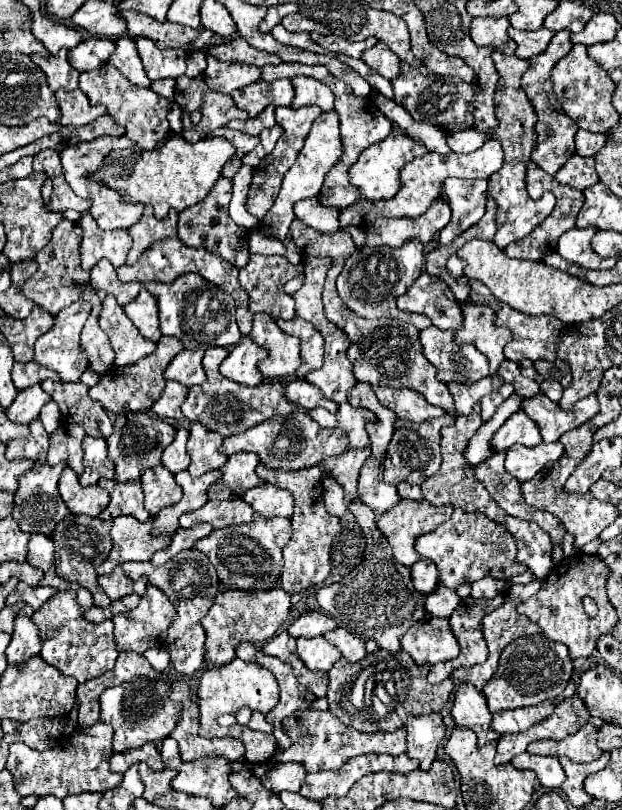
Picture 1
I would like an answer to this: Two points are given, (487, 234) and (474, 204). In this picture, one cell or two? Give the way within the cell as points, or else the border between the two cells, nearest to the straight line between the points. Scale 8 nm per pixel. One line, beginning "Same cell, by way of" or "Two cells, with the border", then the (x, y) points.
Two cells, with the border (459, 238), (461, 233), (464, 233), (469, 227), (472, 227), (481, 220), (486, 211), (487, 197)

